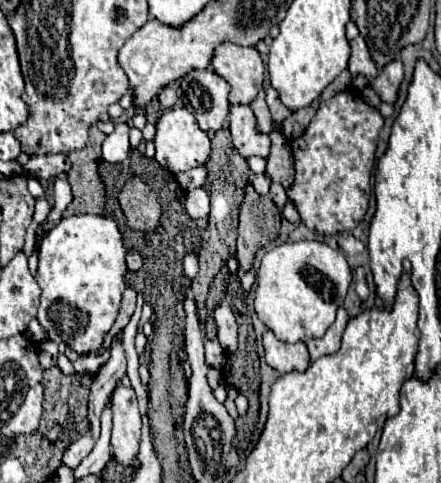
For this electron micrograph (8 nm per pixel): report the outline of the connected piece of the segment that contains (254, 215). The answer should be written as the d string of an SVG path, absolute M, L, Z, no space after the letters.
M252 185L246 187L246 197L240 209L236 251L236 259L242 271L250 271L256 251L278 237L276 211L278 209L274 207L274 203L270 203L268 197L258 195Z

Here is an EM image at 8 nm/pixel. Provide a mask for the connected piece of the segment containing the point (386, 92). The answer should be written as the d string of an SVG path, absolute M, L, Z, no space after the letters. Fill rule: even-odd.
M390 61L388 65L384 65L384 69L380 69L378 77L372 81L372 89L378 93L378 97L386 103L394 103L396 95L398 95L398 87L402 81L402 61Z

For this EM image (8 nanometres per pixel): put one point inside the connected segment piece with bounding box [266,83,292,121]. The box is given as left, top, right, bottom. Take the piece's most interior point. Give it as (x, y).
(279, 110)

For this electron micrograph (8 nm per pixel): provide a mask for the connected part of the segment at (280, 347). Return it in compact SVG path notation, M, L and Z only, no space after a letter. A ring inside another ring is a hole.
M272 331L264 333L264 349L266 349L266 363L280 373L288 373L292 369L306 371L310 365L310 355L306 345L300 343L284 343L276 339Z

